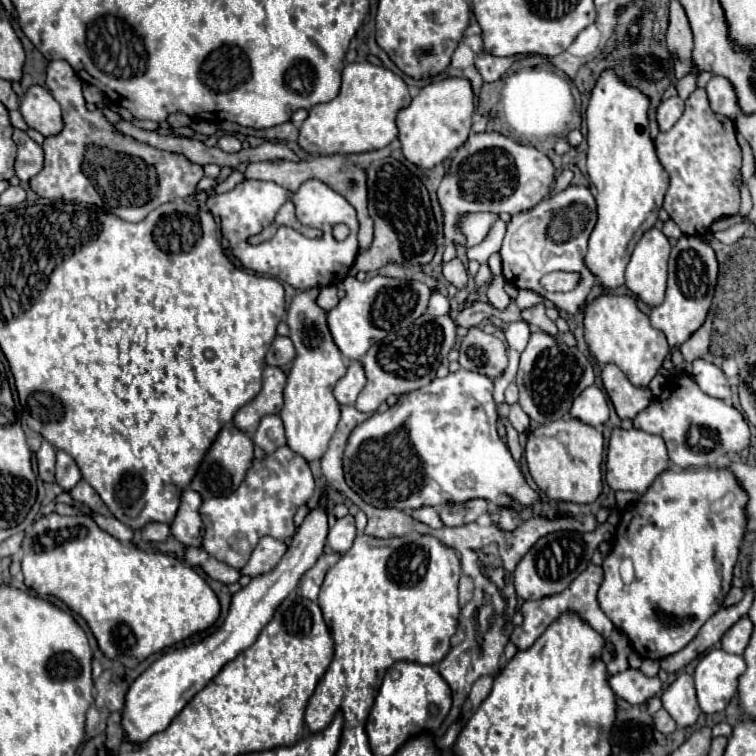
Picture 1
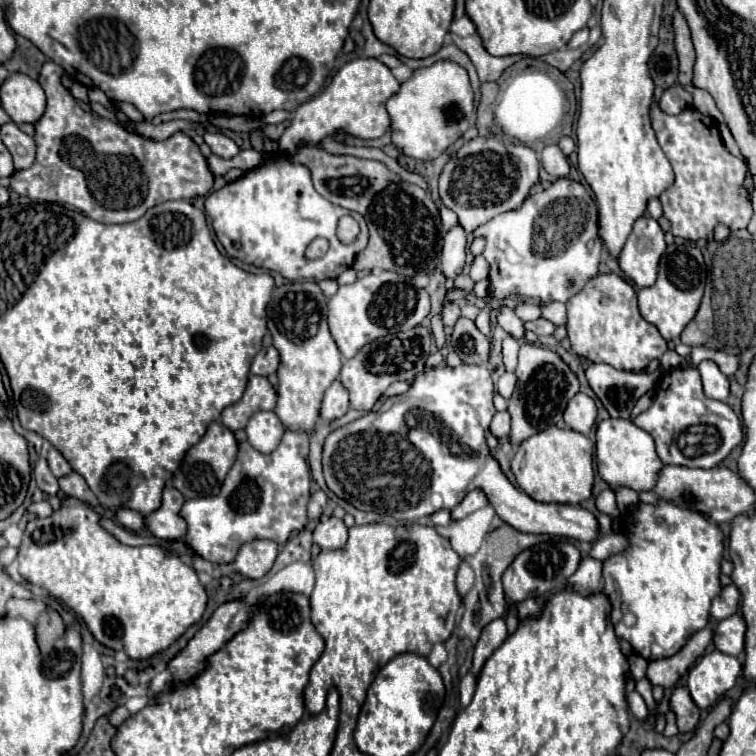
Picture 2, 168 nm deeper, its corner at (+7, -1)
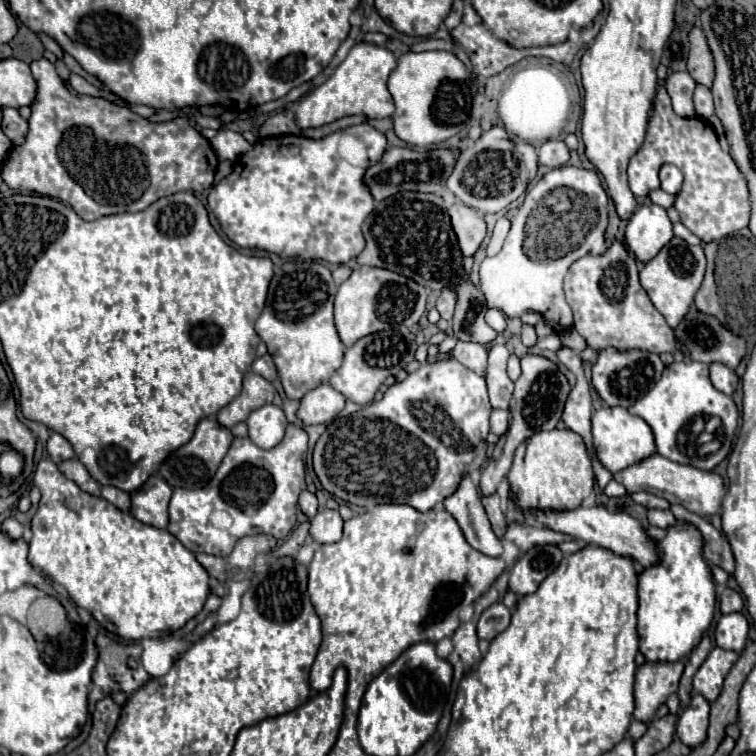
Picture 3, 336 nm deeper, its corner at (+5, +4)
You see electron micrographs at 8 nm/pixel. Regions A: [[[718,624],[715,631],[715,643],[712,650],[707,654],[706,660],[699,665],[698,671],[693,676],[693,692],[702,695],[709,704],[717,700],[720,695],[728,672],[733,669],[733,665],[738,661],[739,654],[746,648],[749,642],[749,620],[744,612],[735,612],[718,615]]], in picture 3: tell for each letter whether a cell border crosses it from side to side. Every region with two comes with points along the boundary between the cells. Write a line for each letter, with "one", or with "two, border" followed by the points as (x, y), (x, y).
A: two, border (714, 645), (733, 649), (739, 653)

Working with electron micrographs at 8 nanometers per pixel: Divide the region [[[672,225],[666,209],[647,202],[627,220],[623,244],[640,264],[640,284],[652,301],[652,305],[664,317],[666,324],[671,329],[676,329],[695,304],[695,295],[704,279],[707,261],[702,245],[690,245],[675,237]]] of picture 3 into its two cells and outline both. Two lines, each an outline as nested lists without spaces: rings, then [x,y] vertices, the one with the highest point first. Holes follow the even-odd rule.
[[[647,202],[627,220],[623,244],[639,264],[647,263],[675,237],[672,225],[666,209]]]
[[[673,237],[654,259],[639,265],[640,284],[671,329],[678,327],[695,304],[695,295],[700,290],[707,268],[704,255],[701,244],[690,245],[679,237]]]

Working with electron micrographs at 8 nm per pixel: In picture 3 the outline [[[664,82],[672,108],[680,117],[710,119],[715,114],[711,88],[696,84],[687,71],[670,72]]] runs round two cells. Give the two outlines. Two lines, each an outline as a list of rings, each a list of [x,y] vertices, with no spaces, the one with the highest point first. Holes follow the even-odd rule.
[[[687,71],[670,72],[664,82],[672,108],[677,115],[680,115],[680,117],[695,117],[693,95],[696,81],[690,77],[690,74]]]
[[[696,84],[693,103],[696,116],[702,117],[702,119],[710,119],[710,117],[715,114],[711,88],[702,84]]]

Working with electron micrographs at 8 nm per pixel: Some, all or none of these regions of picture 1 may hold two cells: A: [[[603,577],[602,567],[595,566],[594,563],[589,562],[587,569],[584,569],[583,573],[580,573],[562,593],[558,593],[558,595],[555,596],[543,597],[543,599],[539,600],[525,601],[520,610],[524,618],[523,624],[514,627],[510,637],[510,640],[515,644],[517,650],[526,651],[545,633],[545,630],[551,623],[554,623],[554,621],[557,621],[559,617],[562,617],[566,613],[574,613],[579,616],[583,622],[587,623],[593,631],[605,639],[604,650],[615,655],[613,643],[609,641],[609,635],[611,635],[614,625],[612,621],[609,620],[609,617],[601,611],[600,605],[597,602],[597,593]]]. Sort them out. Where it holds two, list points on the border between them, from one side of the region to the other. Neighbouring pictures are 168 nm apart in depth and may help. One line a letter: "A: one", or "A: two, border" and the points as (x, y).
A: one

